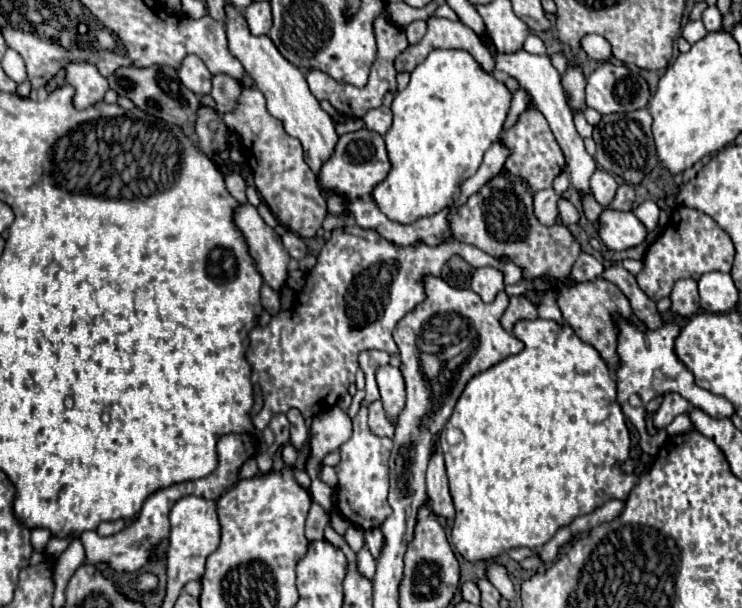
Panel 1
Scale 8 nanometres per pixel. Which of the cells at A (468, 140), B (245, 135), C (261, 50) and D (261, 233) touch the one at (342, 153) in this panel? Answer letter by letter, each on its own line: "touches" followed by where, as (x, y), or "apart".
A: touches (389, 164)
B: touches (318, 185)
C: touches (329, 156)
D: apart

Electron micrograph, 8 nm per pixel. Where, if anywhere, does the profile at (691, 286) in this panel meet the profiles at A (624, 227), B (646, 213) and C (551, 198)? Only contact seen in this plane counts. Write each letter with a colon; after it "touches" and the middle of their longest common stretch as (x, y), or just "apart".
A: apart
B: apart
C: apart

